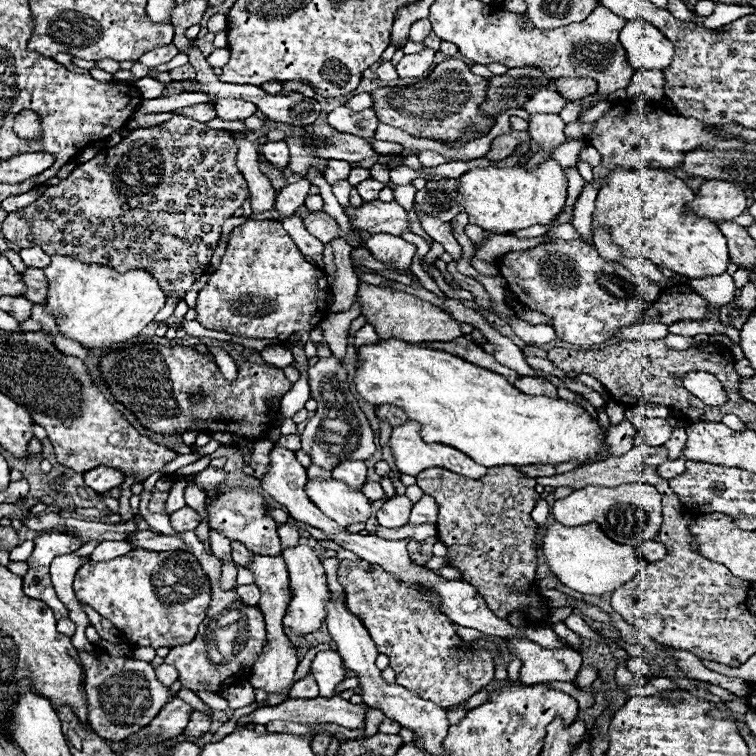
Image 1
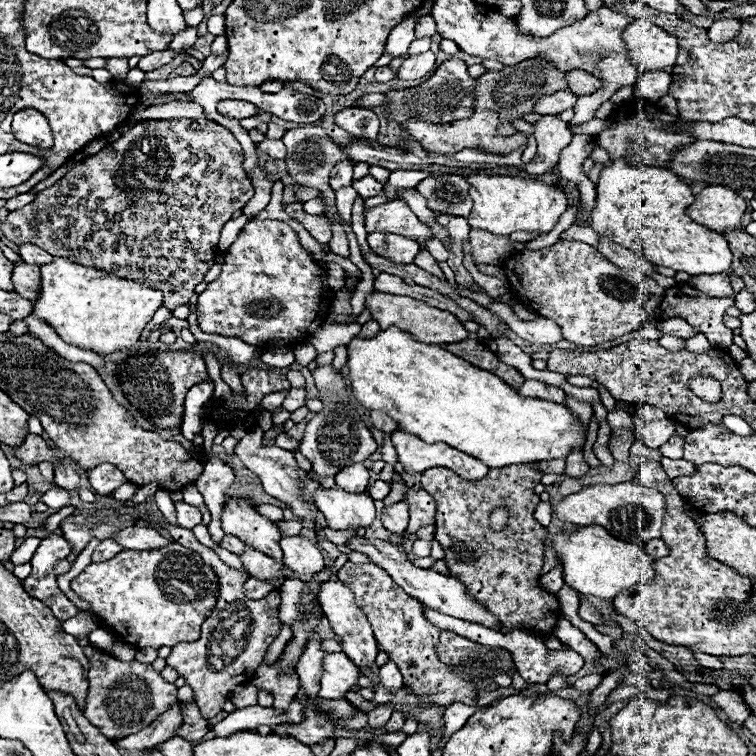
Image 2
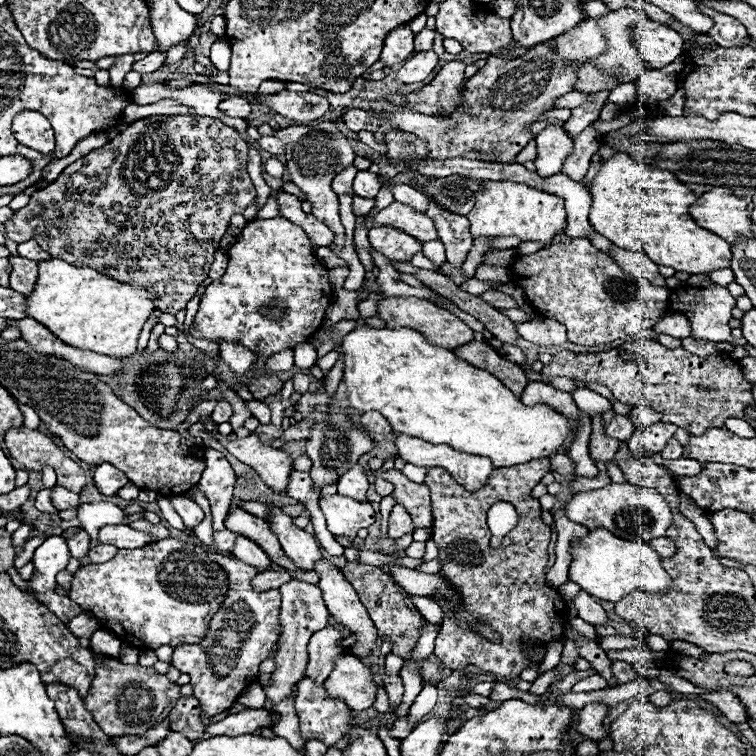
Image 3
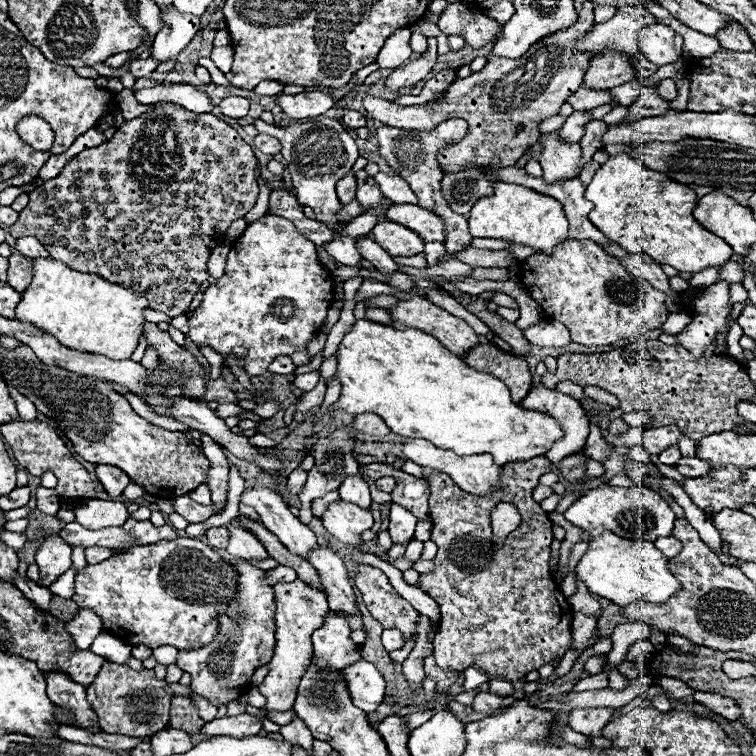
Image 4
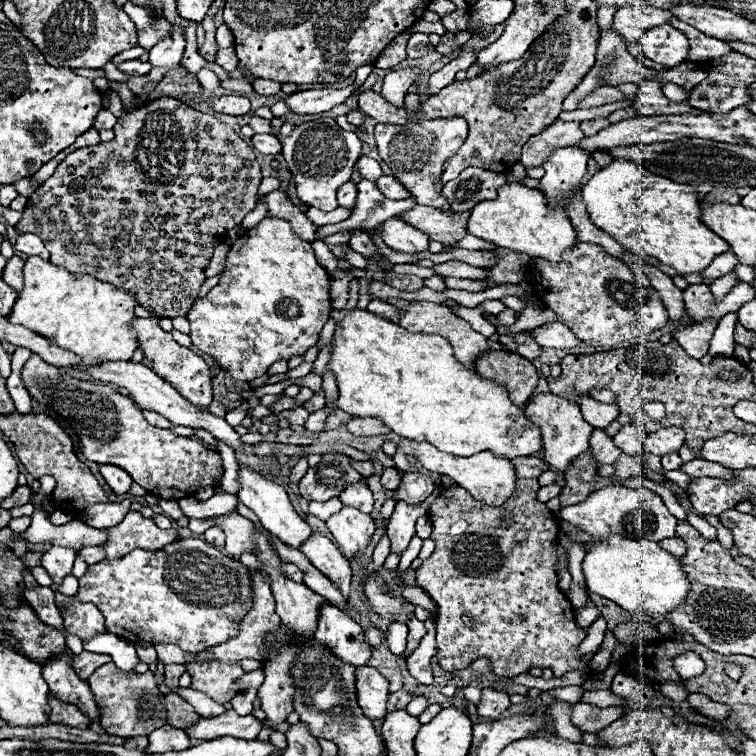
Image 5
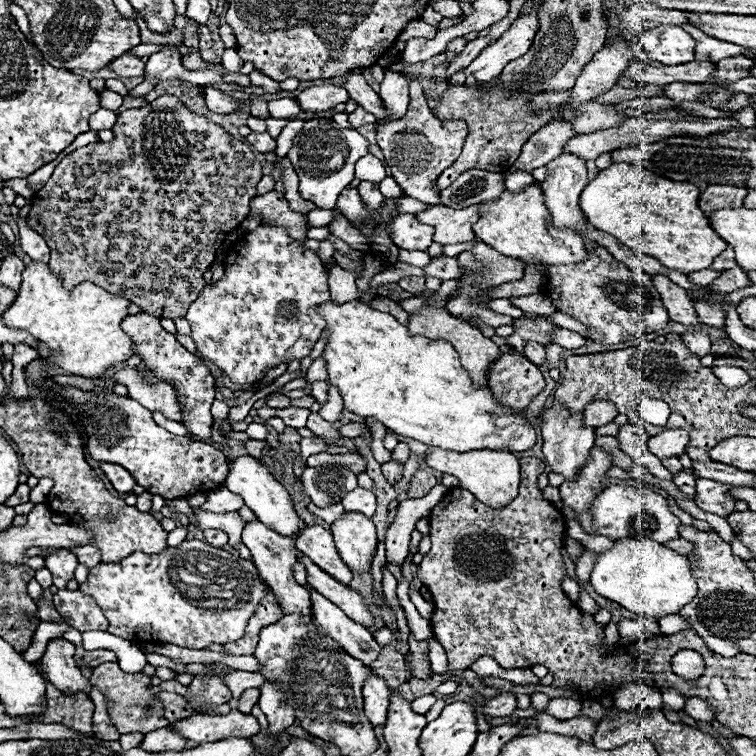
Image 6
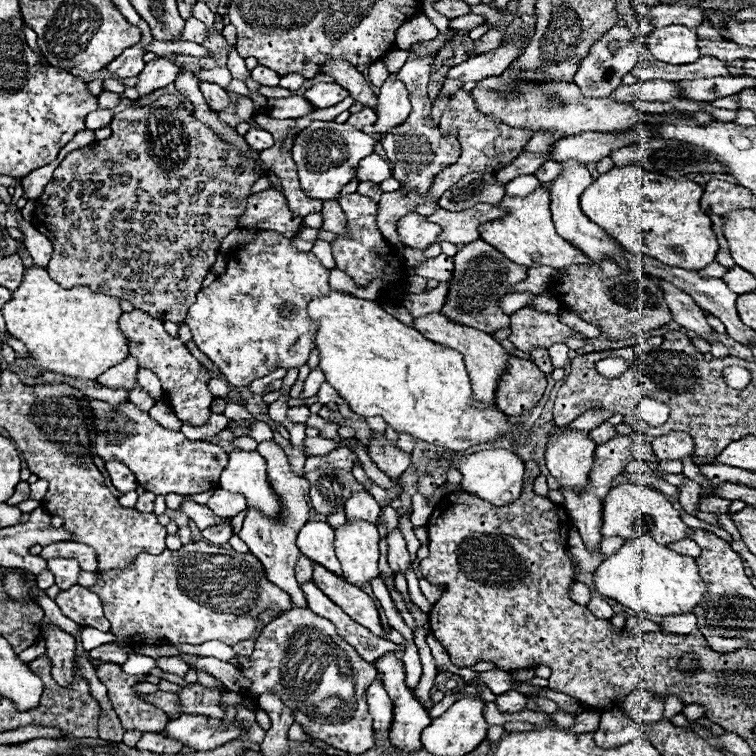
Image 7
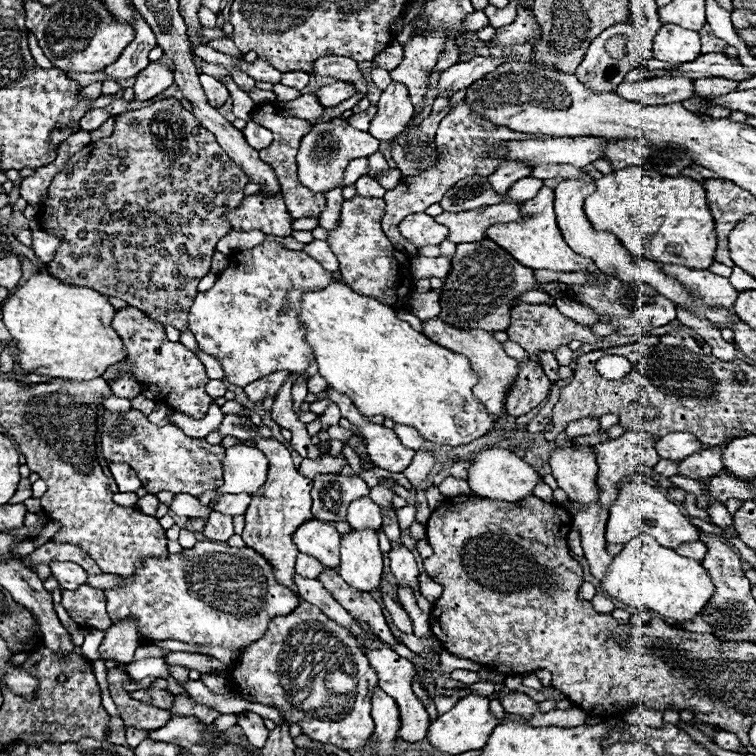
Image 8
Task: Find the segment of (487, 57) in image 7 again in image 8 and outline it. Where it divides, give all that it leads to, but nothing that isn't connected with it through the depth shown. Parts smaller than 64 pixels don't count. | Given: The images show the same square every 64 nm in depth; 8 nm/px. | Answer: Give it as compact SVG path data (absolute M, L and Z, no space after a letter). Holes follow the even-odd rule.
M474 56L468 62L458 62L442 72L440 82L438 82L440 84L438 94L446 92L446 88L454 88L454 92L458 92L460 88L466 88L472 82L494 72L502 64L504 64L504 60L500 60L500 58L484 58L484 56Z

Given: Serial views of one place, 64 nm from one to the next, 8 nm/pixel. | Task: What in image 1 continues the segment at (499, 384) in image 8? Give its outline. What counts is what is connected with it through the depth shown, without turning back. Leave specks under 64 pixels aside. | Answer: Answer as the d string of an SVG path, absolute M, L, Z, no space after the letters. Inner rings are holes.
M360 280L358 286L358 302L362 316L368 324L372 324L380 338L400 338L406 342L448 342L448 338L462 336L460 326L456 320L452 320L450 314L442 312L438 306L416 298L408 292L382 288L374 284L366 284Z

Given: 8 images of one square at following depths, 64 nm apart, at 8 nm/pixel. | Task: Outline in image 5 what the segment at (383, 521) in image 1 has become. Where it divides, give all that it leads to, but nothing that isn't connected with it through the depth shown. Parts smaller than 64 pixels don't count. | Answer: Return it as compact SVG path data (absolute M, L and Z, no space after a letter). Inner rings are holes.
M404 502L396 504L394 514L386 526L386 534L392 542L392 552L404 552L408 548L408 542L414 536L414 524L420 516L428 514L428 508L430 502L422 502L420 506L410 506Z

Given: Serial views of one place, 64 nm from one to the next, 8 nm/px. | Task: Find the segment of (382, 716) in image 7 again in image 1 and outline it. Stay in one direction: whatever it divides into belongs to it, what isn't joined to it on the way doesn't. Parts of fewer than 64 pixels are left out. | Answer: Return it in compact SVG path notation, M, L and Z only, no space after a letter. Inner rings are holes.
M322 650L312 658L310 674L320 688L320 696L332 696L334 686L348 678L348 670L342 666L340 656L332 650Z

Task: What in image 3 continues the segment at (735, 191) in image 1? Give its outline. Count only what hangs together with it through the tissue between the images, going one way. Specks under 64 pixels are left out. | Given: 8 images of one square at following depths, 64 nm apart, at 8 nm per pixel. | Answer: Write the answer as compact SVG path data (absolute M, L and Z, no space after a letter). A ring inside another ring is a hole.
M712 186L690 206L690 216L698 222L698 226L718 234L726 242L734 242L738 234L752 238L752 222L748 218L746 206L748 204L734 196L728 188Z

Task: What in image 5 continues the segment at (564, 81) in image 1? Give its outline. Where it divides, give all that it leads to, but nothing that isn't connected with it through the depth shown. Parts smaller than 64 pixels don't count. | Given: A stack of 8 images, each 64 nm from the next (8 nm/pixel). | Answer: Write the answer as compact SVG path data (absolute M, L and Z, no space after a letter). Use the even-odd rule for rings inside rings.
M601 6L597 10L597 22L604 30L604 36L598 44L596 62L600 62L604 66L602 80L606 86L618 86L618 84L626 84L626 82L638 84L644 78L650 78L658 72L640 66L626 50L624 40L611 29L616 11L617 8L612 6Z

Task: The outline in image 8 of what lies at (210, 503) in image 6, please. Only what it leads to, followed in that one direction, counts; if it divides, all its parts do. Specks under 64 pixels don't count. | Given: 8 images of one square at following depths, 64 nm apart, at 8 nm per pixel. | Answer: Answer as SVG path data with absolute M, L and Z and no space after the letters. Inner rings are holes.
M222 494L222 496L216 500L216 504L214 504L212 510L222 512L222 514L240 516L240 514L246 512L250 500L252 500L250 494Z

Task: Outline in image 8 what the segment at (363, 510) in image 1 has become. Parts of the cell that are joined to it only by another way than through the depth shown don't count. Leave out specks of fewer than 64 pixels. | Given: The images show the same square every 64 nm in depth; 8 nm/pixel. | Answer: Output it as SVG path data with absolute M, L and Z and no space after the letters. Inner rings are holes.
M350 528L348 534L340 538L340 576L356 590L372 592L382 586L382 554L378 548L378 530L374 528Z

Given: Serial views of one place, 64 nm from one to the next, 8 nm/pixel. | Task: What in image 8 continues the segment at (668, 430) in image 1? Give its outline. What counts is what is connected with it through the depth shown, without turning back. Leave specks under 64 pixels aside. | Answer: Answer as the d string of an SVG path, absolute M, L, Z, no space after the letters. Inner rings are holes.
M670 432L656 440L658 456L666 458L666 460L674 460L674 462L680 462L700 450L702 450L702 446L700 446L698 438L688 432Z

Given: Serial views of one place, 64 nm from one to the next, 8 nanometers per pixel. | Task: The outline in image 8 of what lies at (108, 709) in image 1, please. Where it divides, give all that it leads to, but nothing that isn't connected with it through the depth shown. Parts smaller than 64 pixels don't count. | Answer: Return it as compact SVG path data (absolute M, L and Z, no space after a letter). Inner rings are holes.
M118 668L106 670L106 682L110 686L110 696L112 696L114 704L118 706L124 726L134 726L134 728L148 730L148 732L162 728L172 718L172 714L168 710L160 710L156 706L130 698L128 692L122 690L122 676L128 676L128 674Z

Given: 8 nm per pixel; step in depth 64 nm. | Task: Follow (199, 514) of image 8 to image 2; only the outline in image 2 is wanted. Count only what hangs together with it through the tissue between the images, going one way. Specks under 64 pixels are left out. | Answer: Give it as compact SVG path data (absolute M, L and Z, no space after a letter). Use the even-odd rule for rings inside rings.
M246 546L246 552L240 556L240 560L252 578L258 578L264 582L274 582L274 580L286 578L286 574L282 572L284 570L282 562L278 562L266 554L260 554L258 550L252 550L250 546Z

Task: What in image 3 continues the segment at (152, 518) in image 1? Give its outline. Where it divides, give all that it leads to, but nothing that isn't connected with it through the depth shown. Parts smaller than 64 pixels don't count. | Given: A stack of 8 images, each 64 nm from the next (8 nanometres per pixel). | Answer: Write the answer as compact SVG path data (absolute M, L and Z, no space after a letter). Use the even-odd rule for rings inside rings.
M208 552L208 556L226 572L228 592L220 610L208 622L208 632L204 642L192 646L176 646L172 654L172 666L182 674L190 676L194 688L194 698L200 702L200 708L206 716L216 716L232 706L238 694L256 682L258 666L266 660L268 652L280 636L280 592L254 592L250 580L256 576L256 568L240 560L230 560L226 556Z

